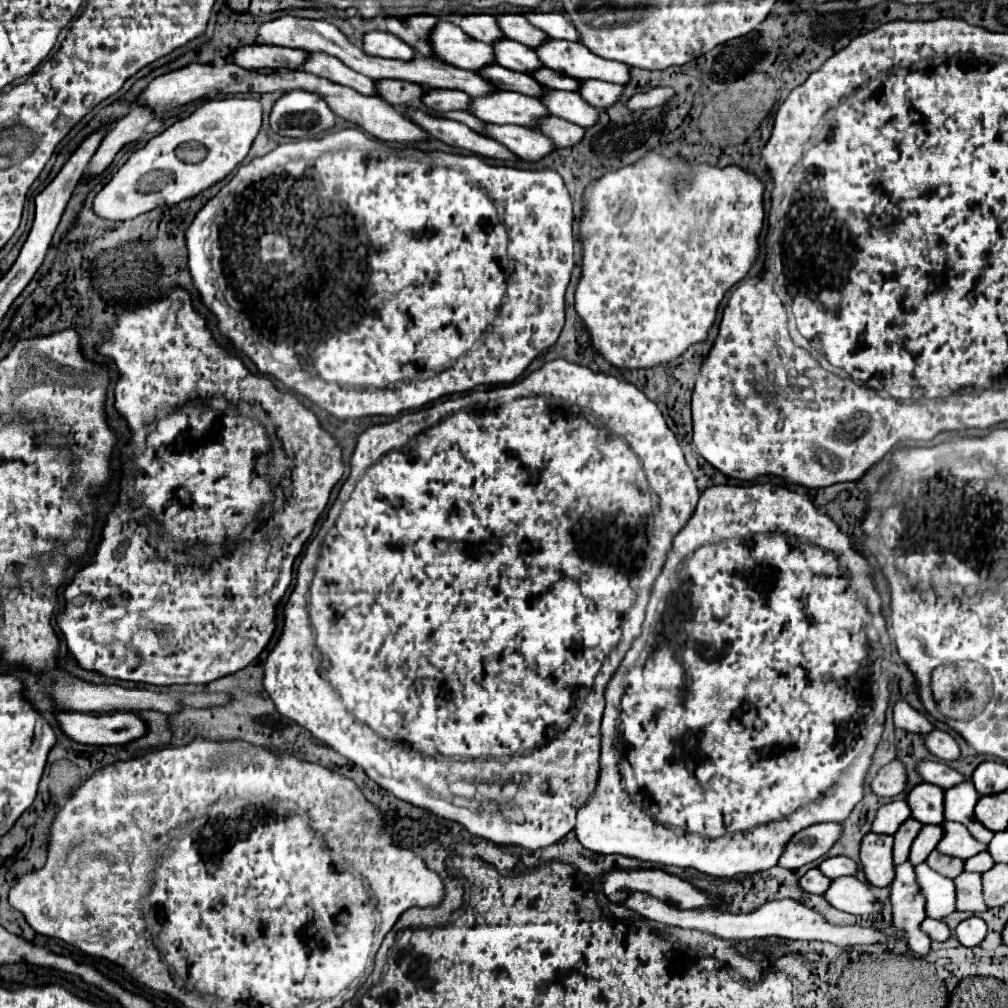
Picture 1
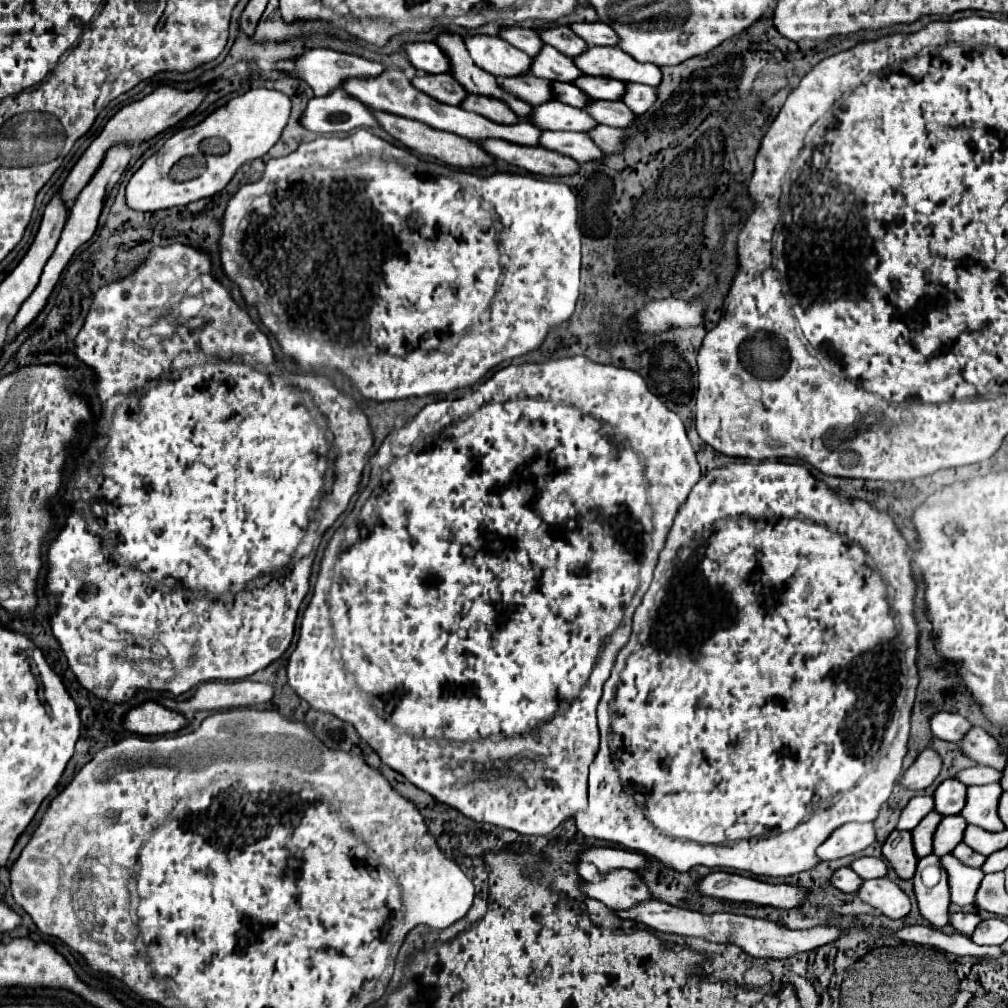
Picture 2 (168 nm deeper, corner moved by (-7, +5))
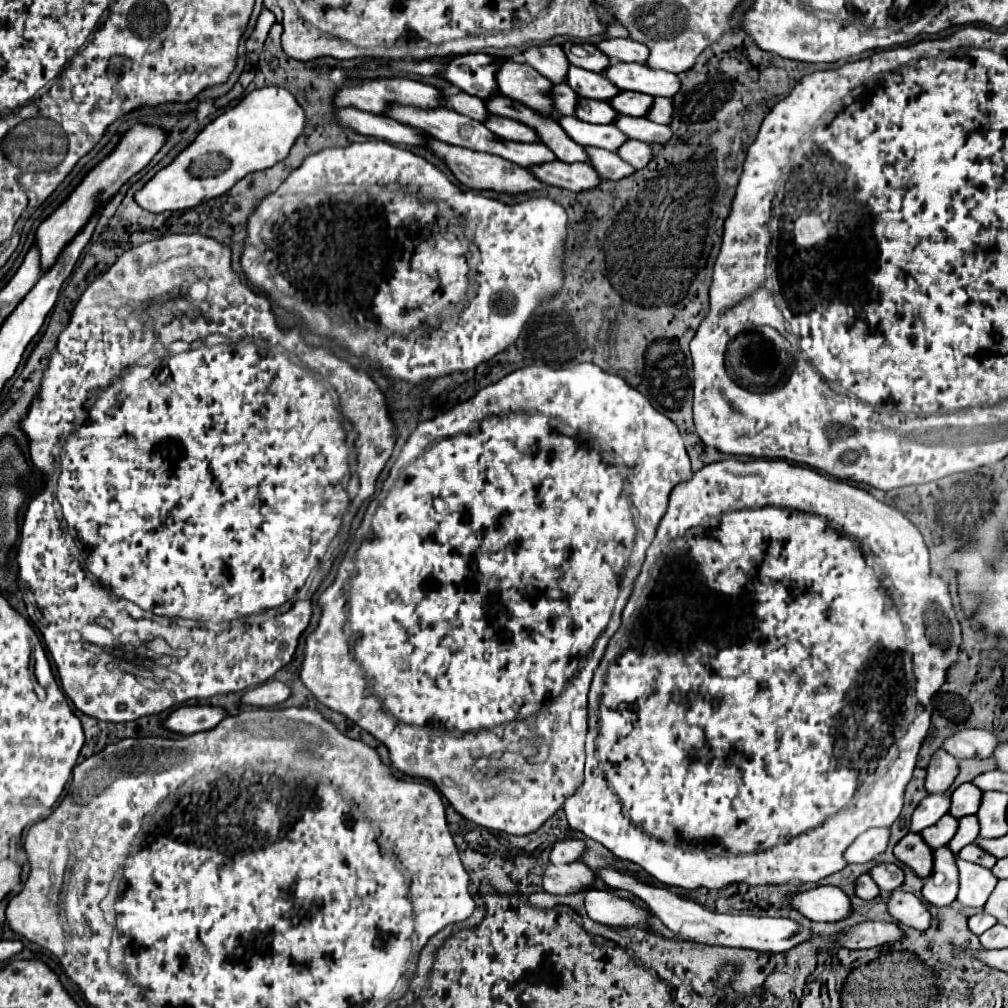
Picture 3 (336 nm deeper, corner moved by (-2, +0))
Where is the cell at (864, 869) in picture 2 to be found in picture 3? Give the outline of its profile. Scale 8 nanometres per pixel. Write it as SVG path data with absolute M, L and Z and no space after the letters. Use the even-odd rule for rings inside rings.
M875 864L869 876L879 884L881 894L887 894L903 884L903 872L895 864Z

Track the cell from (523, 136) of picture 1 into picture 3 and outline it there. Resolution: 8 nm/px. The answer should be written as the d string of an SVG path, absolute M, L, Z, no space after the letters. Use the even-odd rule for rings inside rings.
M583 146L587 158L589 158L589 164L603 176L603 178L609 178L609 180L619 180L619 178L625 178L629 174L633 174L633 168L623 162L621 158L617 158L617 154L609 152L609 150L601 150L601 148L593 148L593 146Z

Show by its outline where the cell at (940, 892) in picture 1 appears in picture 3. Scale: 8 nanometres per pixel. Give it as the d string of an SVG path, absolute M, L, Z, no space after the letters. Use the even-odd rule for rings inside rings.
M957 858L959 868L959 894L957 900L963 906L983 906L993 892L997 878L991 874L991 870L981 868L973 862L965 862Z

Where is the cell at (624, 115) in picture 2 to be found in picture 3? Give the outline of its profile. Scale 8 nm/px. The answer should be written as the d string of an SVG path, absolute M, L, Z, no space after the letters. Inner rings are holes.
M625 114L617 116L617 122L613 122L617 128L621 128L621 132L629 138L641 140L641 142L667 142L671 138L671 130L669 126L661 126L655 124L647 118L625 118Z

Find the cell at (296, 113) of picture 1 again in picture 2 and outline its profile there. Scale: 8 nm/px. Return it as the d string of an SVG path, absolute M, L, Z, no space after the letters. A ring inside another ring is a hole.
M336 89L326 97L312 97L300 123L314 133L348 133L358 127L378 127L378 121L372 115L372 111L366 105L362 105L356 97L346 93L344 89Z

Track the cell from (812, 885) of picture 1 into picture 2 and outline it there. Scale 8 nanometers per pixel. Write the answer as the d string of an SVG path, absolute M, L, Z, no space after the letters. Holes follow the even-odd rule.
M842 867L834 873L832 885L844 893L858 893L858 889L862 887L862 879L850 867Z

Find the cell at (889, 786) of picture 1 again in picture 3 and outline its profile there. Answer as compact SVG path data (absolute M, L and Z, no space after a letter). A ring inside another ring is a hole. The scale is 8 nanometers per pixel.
M937 750L927 766L925 776L925 790L929 794L933 792L945 792L957 776L957 758L947 754L945 750Z

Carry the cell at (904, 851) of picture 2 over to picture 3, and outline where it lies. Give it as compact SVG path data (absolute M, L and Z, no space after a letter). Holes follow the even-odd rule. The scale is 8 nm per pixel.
M907 834L903 836L895 848L893 854L899 862L909 866L919 878L927 878L931 872L931 848L923 842L919 834Z

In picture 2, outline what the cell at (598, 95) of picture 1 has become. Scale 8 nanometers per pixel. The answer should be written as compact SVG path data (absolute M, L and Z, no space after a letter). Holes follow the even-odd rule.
M628 83L624 103L636 115L644 115L650 109L650 105L654 105L656 99L658 99L658 89L656 87L648 87L648 85L640 85L640 83Z

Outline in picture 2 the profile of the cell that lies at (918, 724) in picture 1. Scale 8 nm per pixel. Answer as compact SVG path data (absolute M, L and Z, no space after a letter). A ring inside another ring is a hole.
M938 713L930 721L934 737L950 743L960 743L972 725L958 713Z

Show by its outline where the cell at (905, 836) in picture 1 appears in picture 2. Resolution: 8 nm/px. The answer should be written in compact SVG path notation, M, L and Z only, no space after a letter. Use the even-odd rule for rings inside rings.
M936 811L928 813L926 821L922 821L922 825L918 825L918 829L912 831L914 849L916 849L918 857L926 857L932 853L932 839L934 839L934 831L940 821L942 821L940 813L936 813Z

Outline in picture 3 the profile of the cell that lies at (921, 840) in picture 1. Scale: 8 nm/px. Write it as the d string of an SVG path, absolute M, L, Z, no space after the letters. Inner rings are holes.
M965 816L959 820L959 826L957 826L957 834L949 840L947 848L957 854L963 846L971 844L975 838L979 836L979 824L977 824L977 818L975 816Z

